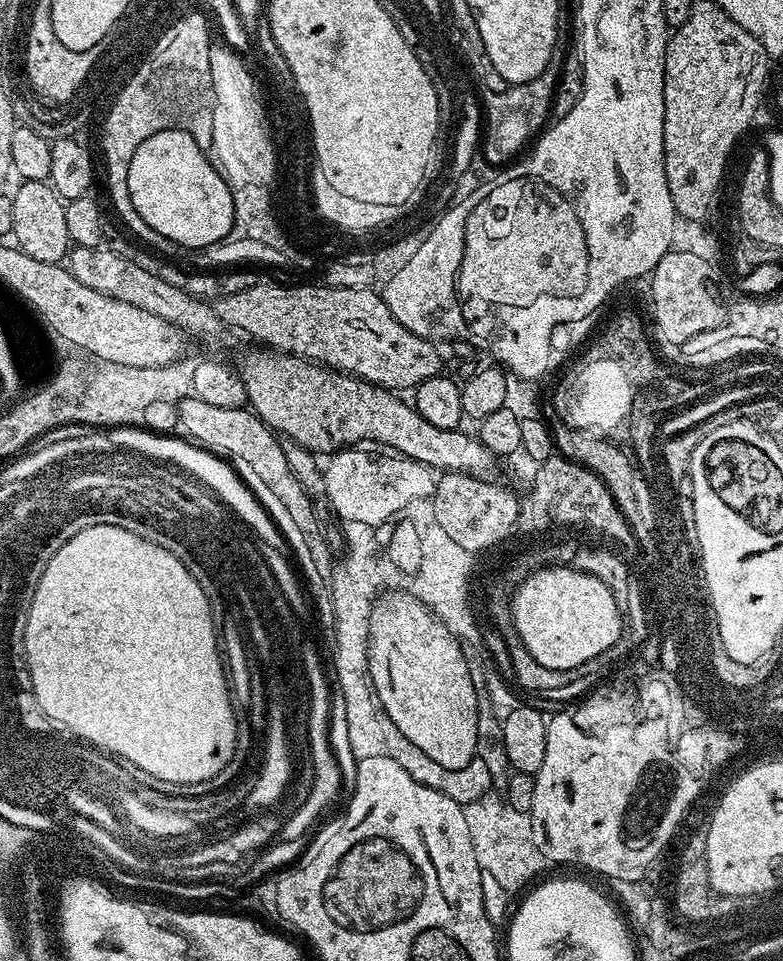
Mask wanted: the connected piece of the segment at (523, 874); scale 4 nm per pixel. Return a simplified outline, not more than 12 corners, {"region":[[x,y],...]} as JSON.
{"region":[[487,796],[463,807],[481,870],[515,894],[546,866],[532,817]]}

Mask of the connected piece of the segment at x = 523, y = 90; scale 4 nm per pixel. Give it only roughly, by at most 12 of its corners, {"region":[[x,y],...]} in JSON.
{"region":[[561,61],[487,93],[482,153],[507,165],[549,119]]}

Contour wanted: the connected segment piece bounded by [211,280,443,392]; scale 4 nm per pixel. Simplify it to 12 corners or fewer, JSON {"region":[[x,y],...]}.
{"region":[[260,280],[226,327],[391,392],[441,375],[437,345],[369,287]]}

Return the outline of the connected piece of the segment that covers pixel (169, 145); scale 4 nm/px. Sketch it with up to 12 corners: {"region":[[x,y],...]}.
{"region":[[182,130],[130,162],[134,210],[193,250],[231,232],[223,171]]}

